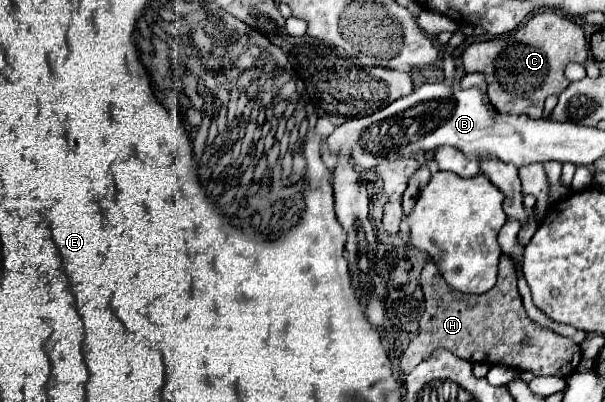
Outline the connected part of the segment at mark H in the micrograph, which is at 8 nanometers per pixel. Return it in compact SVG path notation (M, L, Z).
M502 254L500 272L496 286L482 294L470 296L450 288L444 280L434 284L438 266L428 262L422 270L422 290L426 298L426 310L420 320L420 332L410 342L406 352L400 358L402 374L410 374L422 360L426 360L436 348L448 348L460 358L470 360L472 364L490 364L490 366L508 366L520 372L532 372L534 376L560 376L568 378L582 360L582 350L570 338L564 338L548 328L538 326L526 316L522 298L516 286L516 268L510 256Z

